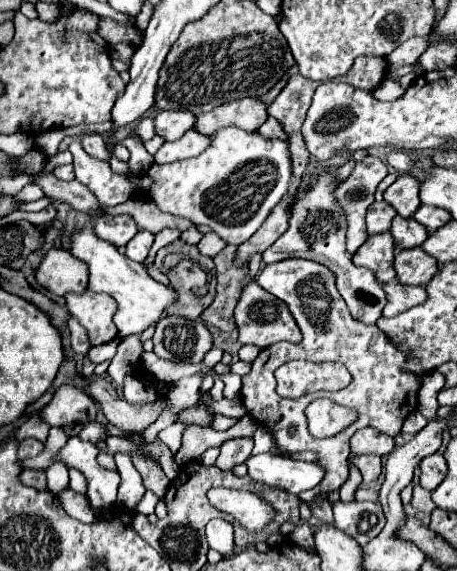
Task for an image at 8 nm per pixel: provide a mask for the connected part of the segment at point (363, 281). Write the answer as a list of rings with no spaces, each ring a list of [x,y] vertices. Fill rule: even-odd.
[[[327,172],[325,176],[319,176],[319,182],[311,190],[307,190],[299,196],[297,204],[293,204],[293,208],[291,208],[289,230],[285,234],[281,234],[273,242],[273,246],[269,246],[263,252],[263,262],[271,264],[271,262],[285,260],[285,258],[293,258],[297,254],[307,254],[301,258],[321,262],[323,266],[327,266],[329,270],[335,272],[337,288],[343,296],[343,300],[347,302],[351,316],[359,322],[375,324],[383,312],[383,306],[387,304],[387,294],[385,294],[383,286],[375,280],[375,274],[367,268],[353,266],[351,256],[345,252],[347,220],[345,220],[343,210],[335,204],[335,198],[333,198],[335,188],[337,188],[335,172]]]

